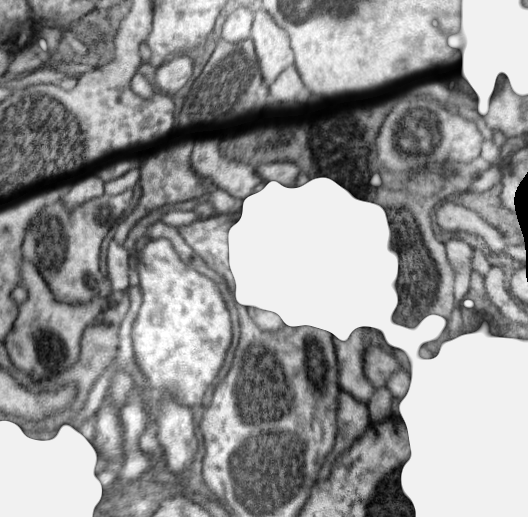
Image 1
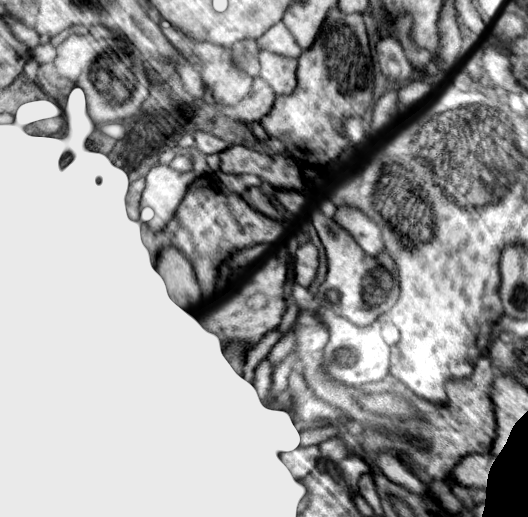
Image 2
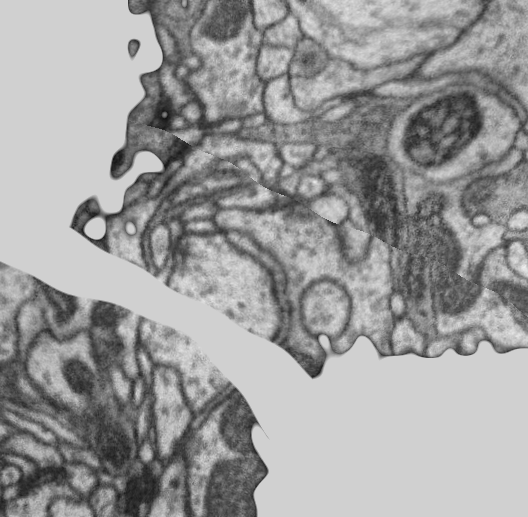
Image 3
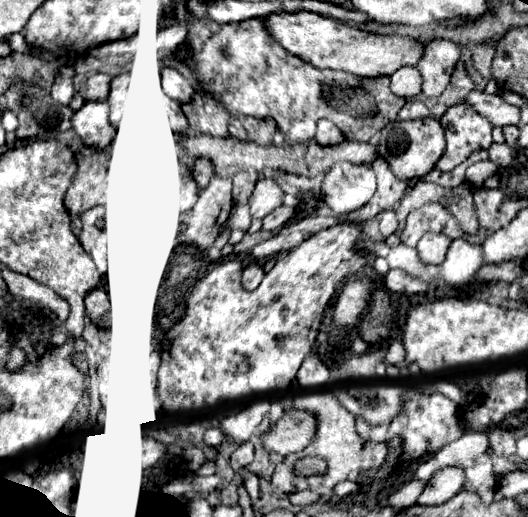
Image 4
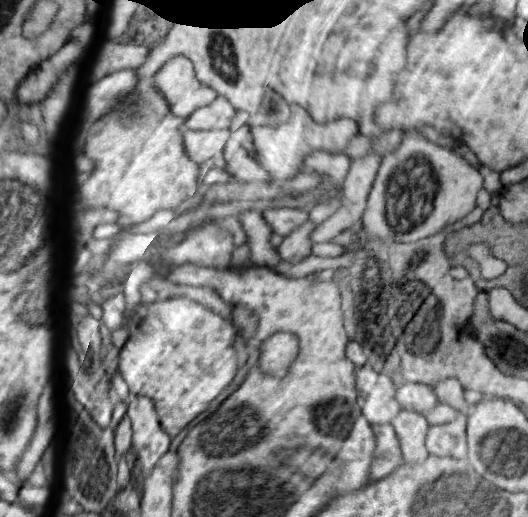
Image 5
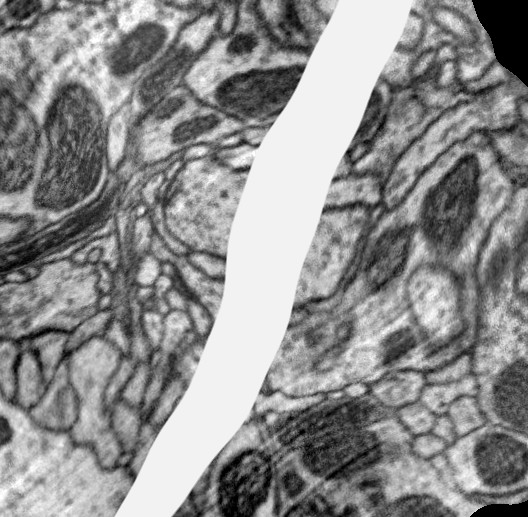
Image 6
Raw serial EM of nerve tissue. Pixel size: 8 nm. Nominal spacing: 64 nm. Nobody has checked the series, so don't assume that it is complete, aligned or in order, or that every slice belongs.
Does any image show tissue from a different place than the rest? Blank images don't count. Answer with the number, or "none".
4

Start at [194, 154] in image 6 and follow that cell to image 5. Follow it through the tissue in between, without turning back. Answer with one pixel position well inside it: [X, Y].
[121, 386]

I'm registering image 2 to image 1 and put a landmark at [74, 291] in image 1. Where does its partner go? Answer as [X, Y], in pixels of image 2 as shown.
[350, 308]

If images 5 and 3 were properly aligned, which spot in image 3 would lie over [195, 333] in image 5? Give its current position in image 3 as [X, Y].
[237, 270]

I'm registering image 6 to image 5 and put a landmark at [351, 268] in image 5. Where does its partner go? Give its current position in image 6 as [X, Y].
[275, 411]

